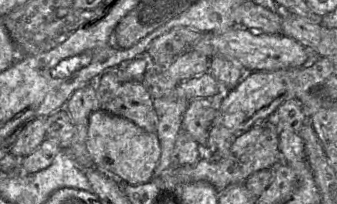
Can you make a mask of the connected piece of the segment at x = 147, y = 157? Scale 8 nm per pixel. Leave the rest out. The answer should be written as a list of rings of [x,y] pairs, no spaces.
[[[102,109],[93,112],[89,117],[86,147],[95,168],[112,172],[129,185],[149,182],[161,155],[157,134],[148,133],[132,121]]]

